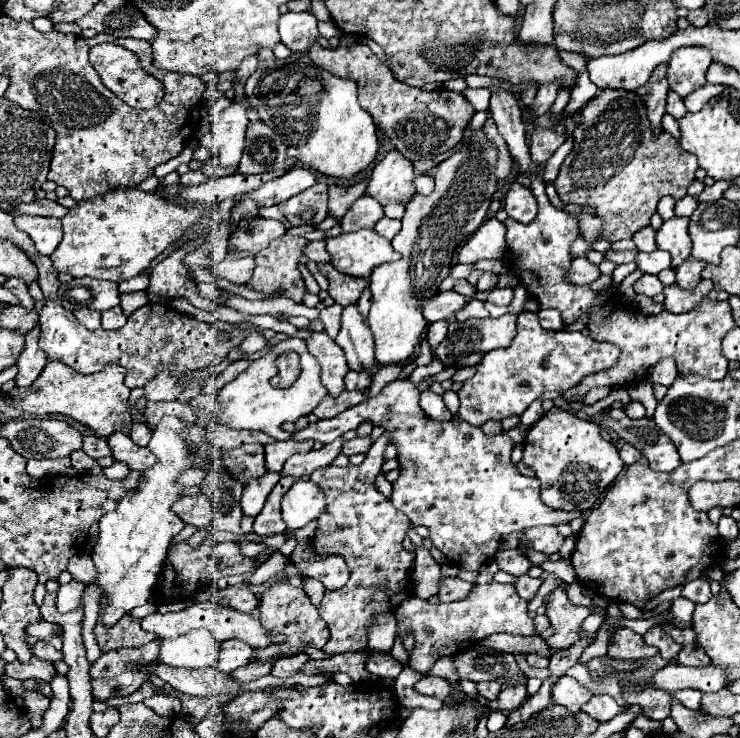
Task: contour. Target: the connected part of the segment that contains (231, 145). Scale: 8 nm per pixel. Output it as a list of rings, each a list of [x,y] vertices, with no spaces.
[[[240,103],[228,105],[220,117],[216,119],[212,127],[212,139],[220,147],[220,165],[222,167],[232,167],[240,163],[242,151],[244,151],[244,139],[246,139],[246,127],[248,127],[248,117],[246,117],[248,107]]]

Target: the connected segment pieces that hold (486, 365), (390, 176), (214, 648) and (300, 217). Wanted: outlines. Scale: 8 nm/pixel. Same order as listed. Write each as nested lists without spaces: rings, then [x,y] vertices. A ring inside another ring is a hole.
[[[536,313],[518,315],[518,335],[506,349],[494,349],[476,365],[476,375],[462,383],[460,419],[482,427],[488,419],[502,421],[508,415],[522,415],[526,407],[546,391],[568,391],[586,375],[608,371],[618,361],[620,347],[612,343],[596,343],[592,337],[572,331],[546,331],[538,323]]]
[[[390,151],[374,165],[366,195],[374,197],[384,207],[386,217],[402,219],[408,199],[416,195],[412,163],[398,151]]]
[[[192,629],[176,639],[162,639],[158,659],[170,667],[188,667],[188,669],[204,669],[214,667],[218,663],[220,645],[212,639],[210,631]]]
[[[314,183],[296,197],[278,205],[292,225],[314,225],[328,215],[328,187],[326,183]]]

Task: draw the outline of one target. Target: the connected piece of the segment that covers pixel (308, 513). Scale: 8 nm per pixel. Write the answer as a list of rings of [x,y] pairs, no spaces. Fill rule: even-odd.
[[[296,481],[288,493],[282,499],[282,519],[284,519],[284,507],[286,507],[286,527],[288,529],[300,529],[306,523],[314,521],[320,511],[324,511],[324,493],[320,493],[318,487],[314,487],[312,481]]]

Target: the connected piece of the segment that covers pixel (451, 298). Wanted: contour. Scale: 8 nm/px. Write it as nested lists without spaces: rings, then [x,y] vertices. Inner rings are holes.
[[[450,289],[450,291],[438,293],[432,299],[428,299],[428,303],[422,307],[422,313],[428,323],[434,323],[440,319],[450,319],[464,305],[466,305],[466,299]]]

